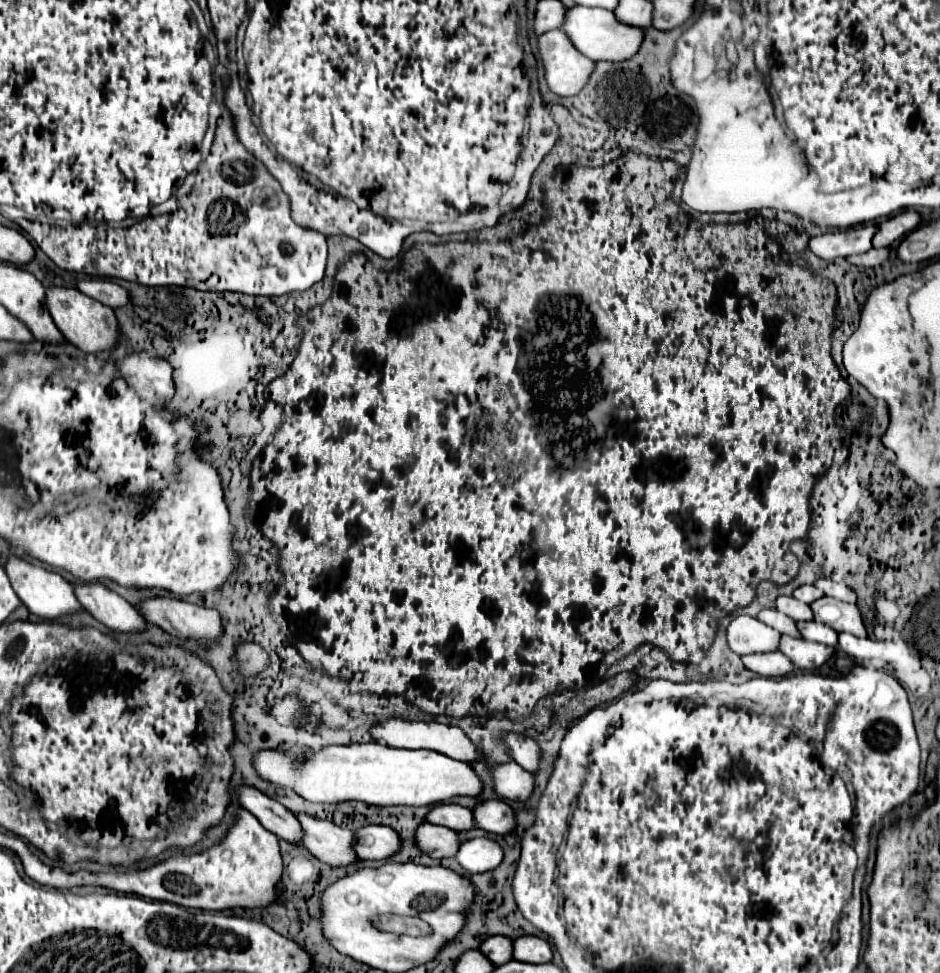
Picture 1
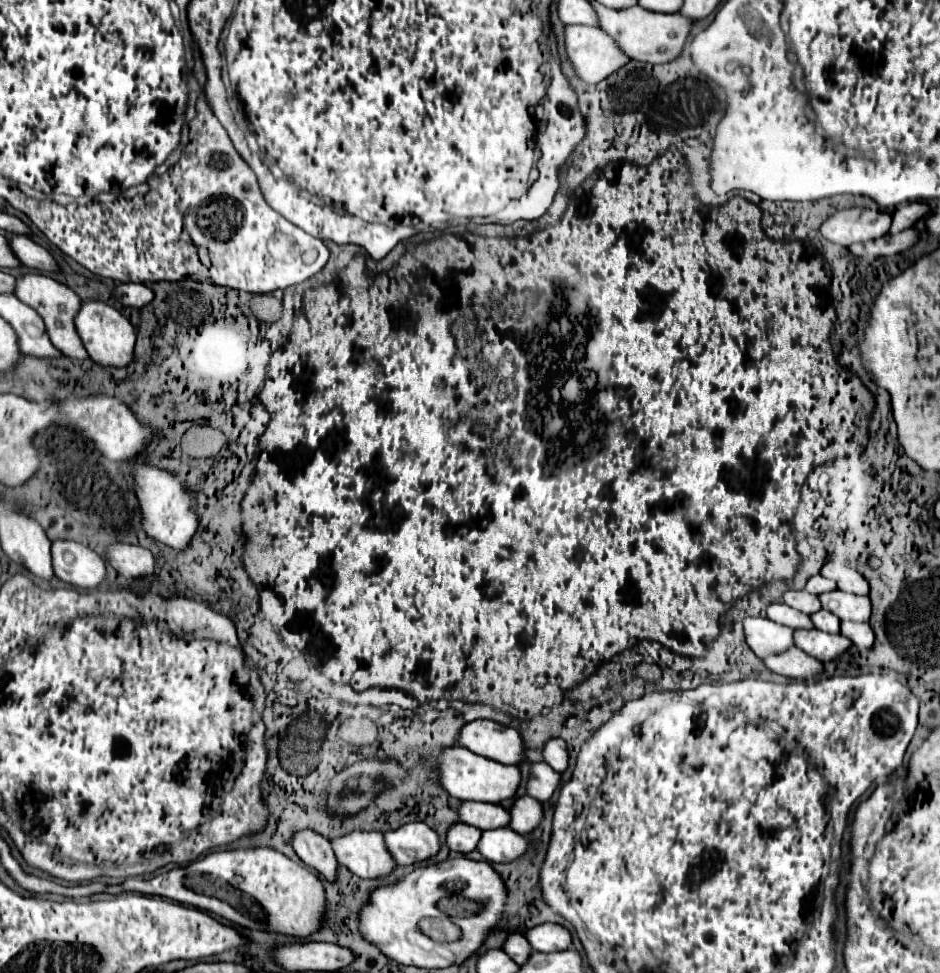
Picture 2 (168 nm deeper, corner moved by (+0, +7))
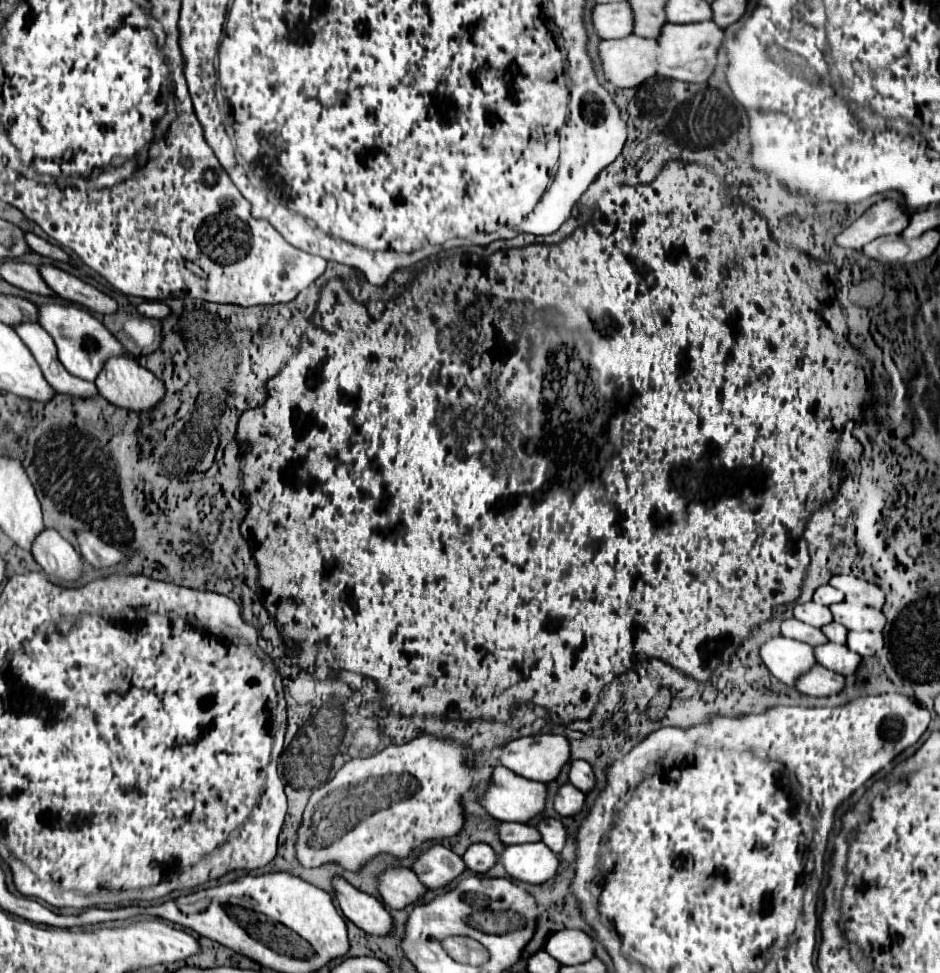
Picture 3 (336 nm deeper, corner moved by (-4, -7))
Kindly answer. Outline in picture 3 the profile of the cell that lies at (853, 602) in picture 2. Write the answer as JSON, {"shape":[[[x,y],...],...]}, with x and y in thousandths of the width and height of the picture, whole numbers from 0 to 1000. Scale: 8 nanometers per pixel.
{"shape":[[[893,619],[882,623],[886,629],[886,637],[897,641],[901,649],[938,651],[941,643],[941,633],[938,625],[922,625],[922,623],[907,623],[901,619]]]}

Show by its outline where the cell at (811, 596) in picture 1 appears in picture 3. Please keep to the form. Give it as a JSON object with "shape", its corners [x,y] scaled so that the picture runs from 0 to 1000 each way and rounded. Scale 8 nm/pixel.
{"shape":[[[880,600],[880,602],[873,602],[873,604],[867,606],[865,617],[871,619],[871,621],[878,621],[878,623],[884,623],[888,619],[897,619],[897,608],[893,608],[893,606],[888,606],[886,602]]]}

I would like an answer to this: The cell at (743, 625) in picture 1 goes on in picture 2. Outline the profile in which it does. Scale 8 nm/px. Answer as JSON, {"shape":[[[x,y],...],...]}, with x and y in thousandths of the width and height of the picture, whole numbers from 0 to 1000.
{"shape":[[[793,635],[795,662],[807,676],[816,676],[839,668],[846,662],[844,650],[844,645],[827,641],[818,635]]]}

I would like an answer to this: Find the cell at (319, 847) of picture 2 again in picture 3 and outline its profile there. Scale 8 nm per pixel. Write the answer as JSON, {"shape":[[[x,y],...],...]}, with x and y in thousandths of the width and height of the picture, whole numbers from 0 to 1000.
{"shape":[[[354,900],[352,911],[356,915],[356,925],[361,927],[365,939],[384,956],[393,960],[412,960],[416,956],[416,941],[401,923],[380,915],[367,902]]]}

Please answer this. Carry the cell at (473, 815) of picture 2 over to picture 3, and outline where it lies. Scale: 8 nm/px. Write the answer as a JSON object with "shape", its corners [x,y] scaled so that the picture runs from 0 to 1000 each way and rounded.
{"shape":[[[531,845],[529,857],[535,867],[559,867],[559,865],[573,865],[573,855],[569,849],[552,847],[552,845]]]}

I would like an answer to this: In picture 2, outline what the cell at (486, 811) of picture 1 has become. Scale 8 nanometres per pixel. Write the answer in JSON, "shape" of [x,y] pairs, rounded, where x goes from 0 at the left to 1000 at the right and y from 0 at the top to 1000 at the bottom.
{"shape":[[[565,818],[550,820],[541,835],[544,835],[541,851],[546,851],[552,857],[567,855],[569,851],[573,851],[576,843],[578,843],[578,828],[573,822],[569,822]]]}

